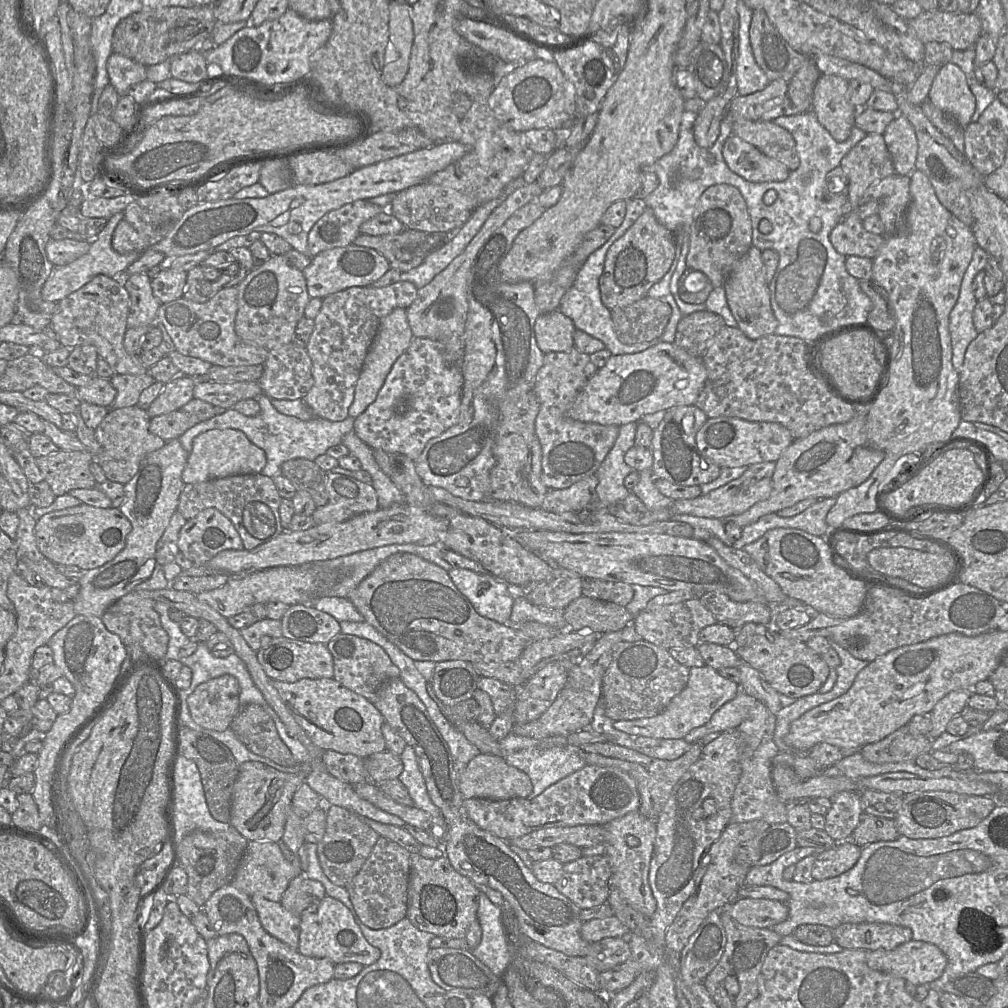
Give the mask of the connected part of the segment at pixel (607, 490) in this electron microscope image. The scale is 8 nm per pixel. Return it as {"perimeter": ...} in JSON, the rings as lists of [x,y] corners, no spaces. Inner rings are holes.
{"perimeter":[[[638,422],[619,426],[618,437],[601,463],[597,472],[596,493],[600,504],[607,509],[614,508],[631,492],[624,485],[625,477],[634,471],[625,462],[626,452],[635,446]]]}

